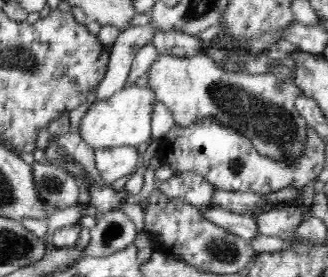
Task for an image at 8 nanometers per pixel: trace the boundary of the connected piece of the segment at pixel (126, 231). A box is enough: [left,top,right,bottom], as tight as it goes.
[84,211,137,258]

